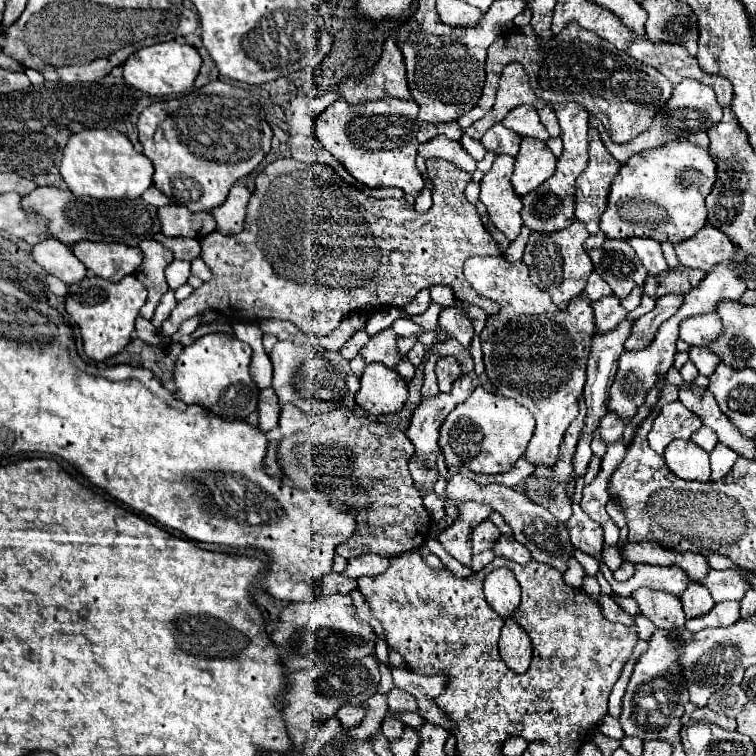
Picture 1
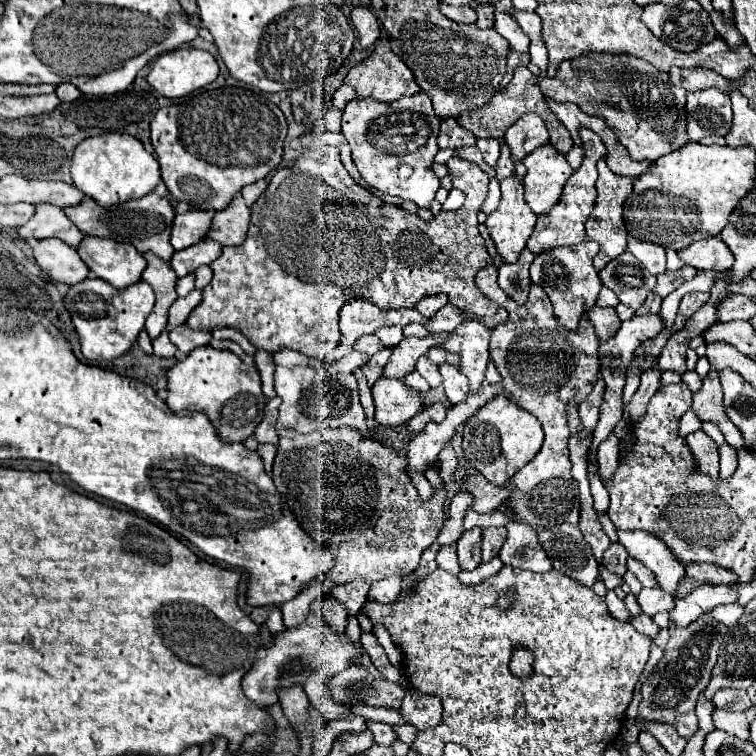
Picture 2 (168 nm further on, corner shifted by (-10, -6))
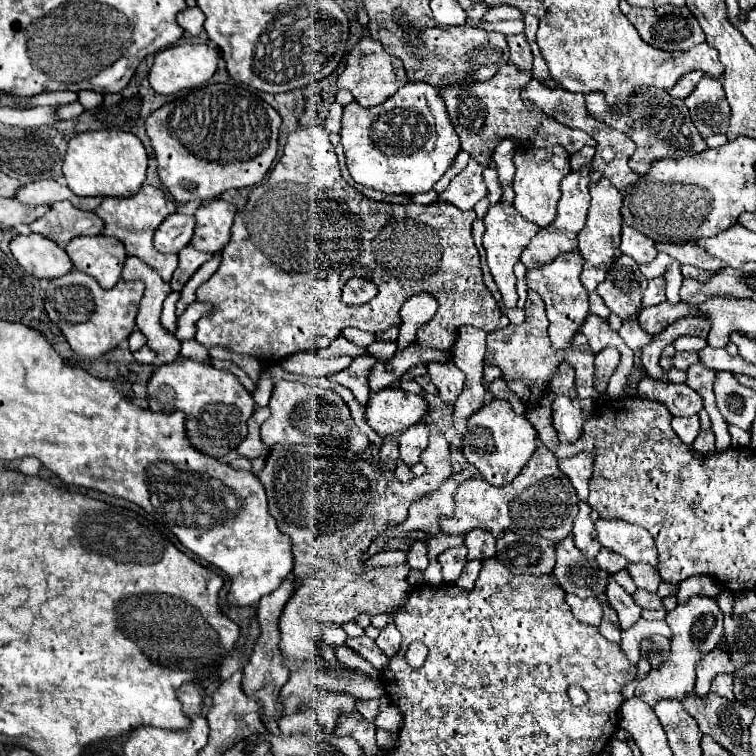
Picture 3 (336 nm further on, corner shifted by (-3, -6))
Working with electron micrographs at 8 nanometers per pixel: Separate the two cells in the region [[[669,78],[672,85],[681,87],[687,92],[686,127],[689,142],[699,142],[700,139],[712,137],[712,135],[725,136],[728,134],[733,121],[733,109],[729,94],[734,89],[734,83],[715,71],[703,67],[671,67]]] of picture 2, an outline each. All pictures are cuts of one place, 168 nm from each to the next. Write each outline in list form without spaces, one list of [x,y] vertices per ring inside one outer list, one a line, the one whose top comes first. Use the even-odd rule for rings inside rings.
[[[703,67],[669,69],[669,78],[672,85],[681,87],[686,92],[702,91],[703,89],[715,88],[721,93],[731,94],[734,83],[722,75]]]
[[[719,89],[687,92],[686,127],[689,142],[699,142],[712,135],[725,136],[733,121],[729,94]]]

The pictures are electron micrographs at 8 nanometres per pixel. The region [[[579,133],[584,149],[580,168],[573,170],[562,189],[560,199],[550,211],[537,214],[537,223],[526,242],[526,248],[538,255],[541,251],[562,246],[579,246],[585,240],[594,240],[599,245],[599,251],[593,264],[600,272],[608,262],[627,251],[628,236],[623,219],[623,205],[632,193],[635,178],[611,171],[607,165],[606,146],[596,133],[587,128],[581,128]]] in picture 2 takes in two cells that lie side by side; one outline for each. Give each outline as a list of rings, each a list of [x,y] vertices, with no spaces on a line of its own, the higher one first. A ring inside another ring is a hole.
[[[581,128],[579,132],[581,137],[581,146],[584,149],[584,155],[578,170],[573,170],[572,176],[562,189],[562,195],[558,202],[552,206],[549,212],[545,214],[537,214],[537,223],[534,226],[534,232],[526,242],[526,248],[531,253],[538,255],[541,251],[555,249],[562,246],[579,246],[587,240],[585,232],[585,224],[592,212],[595,202],[596,181],[599,177],[597,164],[599,159],[607,156],[607,149],[602,139],[593,133],[592,130]]]
[[[607,158],[599,159],[597,164],[599,177],[596,181],[595,202],[592,212],[585,224],[587,240],[594,240],[599,245],[598,255],[594,257],[594,268],[598,272],[603,269],[615,257],[627,251],[627,230],[623,219],[623,205],[630,193],[632,193],[635,178],[617,175],[607,165]]]

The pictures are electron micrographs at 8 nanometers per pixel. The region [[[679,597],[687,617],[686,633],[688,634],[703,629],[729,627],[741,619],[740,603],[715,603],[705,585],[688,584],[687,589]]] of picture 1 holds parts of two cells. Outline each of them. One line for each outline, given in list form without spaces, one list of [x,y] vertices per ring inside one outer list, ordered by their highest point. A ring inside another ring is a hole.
[[[699,583],[688,584],[687,589],[679,597],[687,620],[706,615],[715,605],[708,588]]]
[[[735,602],[715,603],[711,612],[702,615],[702,617],[687,620],[686,633],[690,634],[703,629],[734,625],[738,619],[741,619],[740,607],[741,604]]]

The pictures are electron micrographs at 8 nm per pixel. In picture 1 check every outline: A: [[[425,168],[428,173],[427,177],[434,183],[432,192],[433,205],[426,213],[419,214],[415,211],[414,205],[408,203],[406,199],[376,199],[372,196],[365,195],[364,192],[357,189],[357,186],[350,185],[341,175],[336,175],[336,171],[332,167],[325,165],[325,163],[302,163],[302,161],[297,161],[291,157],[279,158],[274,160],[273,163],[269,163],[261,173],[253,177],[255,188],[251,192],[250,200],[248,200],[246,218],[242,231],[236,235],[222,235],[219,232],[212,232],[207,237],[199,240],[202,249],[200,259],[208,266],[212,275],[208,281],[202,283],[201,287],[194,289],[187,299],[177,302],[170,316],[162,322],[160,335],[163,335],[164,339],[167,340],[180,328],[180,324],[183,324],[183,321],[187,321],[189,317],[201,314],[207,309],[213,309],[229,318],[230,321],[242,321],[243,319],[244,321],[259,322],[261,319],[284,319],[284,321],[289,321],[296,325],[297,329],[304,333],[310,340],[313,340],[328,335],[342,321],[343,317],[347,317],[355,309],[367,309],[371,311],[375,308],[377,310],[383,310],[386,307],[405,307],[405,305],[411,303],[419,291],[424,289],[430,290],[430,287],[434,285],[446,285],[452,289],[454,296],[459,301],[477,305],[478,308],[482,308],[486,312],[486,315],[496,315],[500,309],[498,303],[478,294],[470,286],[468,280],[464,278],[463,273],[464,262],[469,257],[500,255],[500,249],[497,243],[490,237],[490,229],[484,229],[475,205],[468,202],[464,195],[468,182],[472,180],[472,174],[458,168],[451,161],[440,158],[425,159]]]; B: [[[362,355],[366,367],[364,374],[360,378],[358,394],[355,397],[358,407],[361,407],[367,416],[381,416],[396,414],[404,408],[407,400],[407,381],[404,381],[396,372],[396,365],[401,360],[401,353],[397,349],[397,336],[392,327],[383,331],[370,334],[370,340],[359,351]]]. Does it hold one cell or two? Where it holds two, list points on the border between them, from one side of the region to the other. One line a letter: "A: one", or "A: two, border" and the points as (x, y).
A: one
B: two, border (366, 365), (376, 362), (394, 368)

